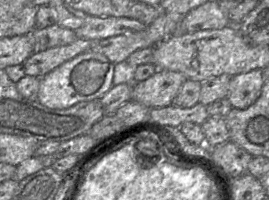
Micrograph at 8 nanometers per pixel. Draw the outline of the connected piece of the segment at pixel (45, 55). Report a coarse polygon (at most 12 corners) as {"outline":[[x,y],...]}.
{"outline":[[100,40],[71,44],[33,53],[25,74],[42,78]]}

